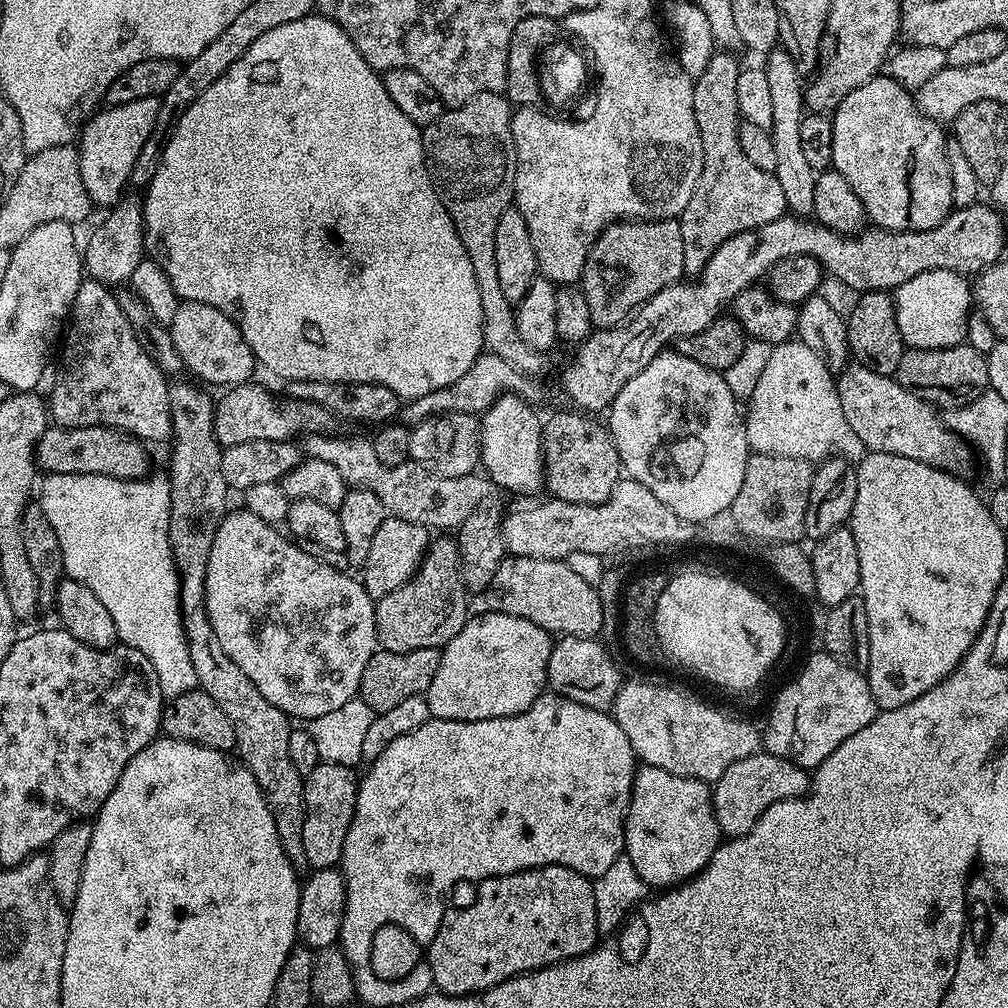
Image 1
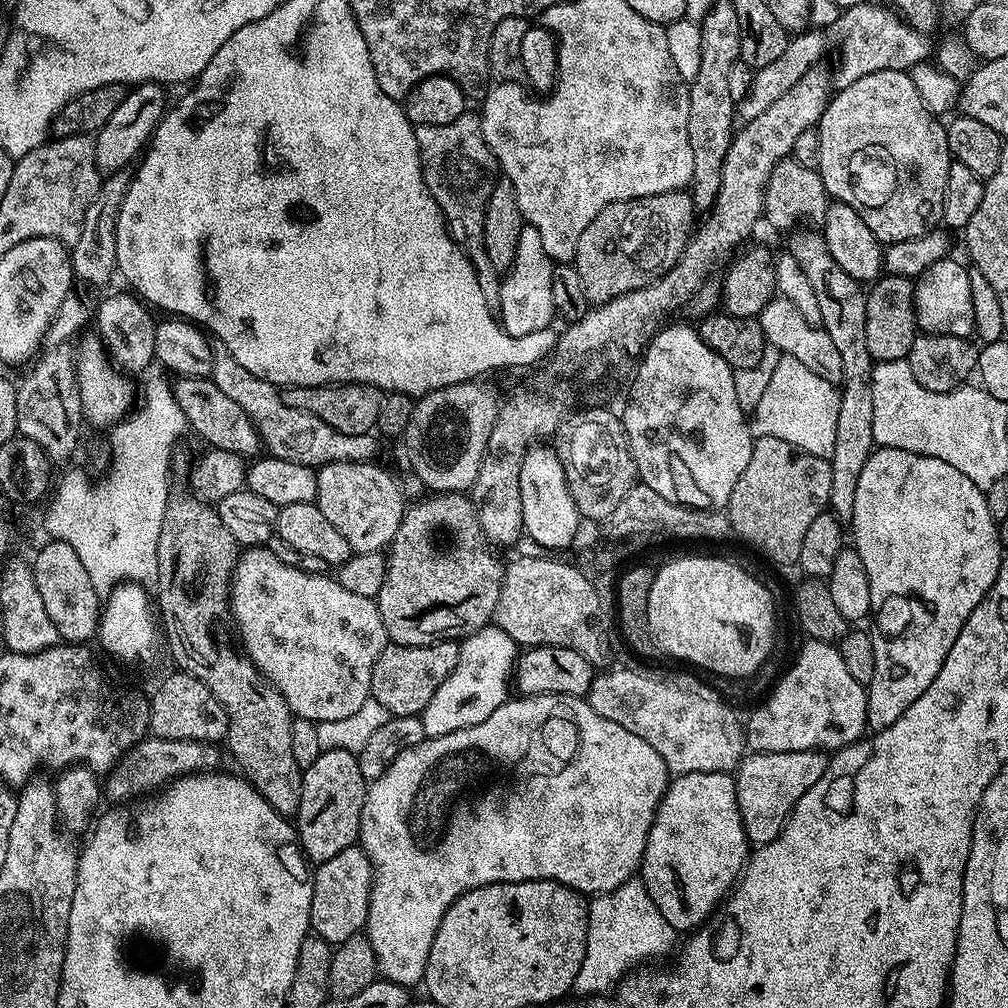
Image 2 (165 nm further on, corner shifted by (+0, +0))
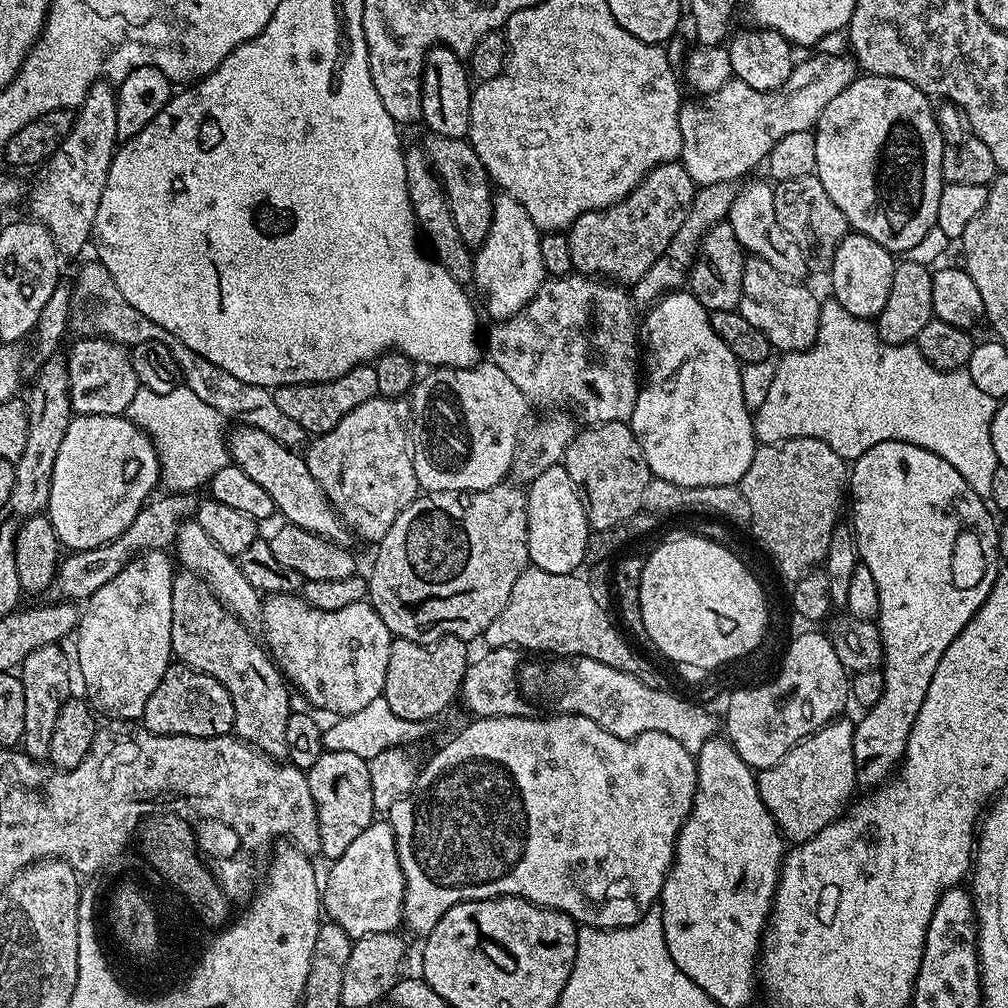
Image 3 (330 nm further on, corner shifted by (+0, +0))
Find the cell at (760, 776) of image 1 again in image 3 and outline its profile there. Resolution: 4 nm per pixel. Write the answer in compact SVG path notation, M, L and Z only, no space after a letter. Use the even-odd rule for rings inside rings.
M844 719L831 720L789 748L777 764L759 769L756 778L758 794L762 794L762 802L766 802L766 810L770 810L780 828L780 835L793 845L806 843L844 815L853 799L852 791L857 791L854 762L856 726L851 719Z

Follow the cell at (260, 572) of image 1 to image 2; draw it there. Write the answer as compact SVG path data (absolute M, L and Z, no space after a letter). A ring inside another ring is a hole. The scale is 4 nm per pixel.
M252 546L245 552L248 553L245 556L243 553L236 561L236 571L232 575L230 589L232 618L244 651L256 663L256 668L268 679L268 682L274 685L282 694L282 698L288 704L293 717L313 722L333 722L335 719L349 718L360 710L362 704L371 697L374 662L378 662L378 654L382 654L382 650L390 642L384 629L382 614L378 610L375 599L346 590L346 586L339 584L331 575L308 573L301 568L296 568L294 565L287 565L286 562L280 561L267 546Z

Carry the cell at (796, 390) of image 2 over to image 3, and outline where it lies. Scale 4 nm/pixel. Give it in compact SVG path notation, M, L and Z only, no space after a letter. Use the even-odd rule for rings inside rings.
M831 298L820 305L816 340L801 352L786 352L776 360L774 380L766 400L754 412L752 429L760 444L777 444L794 438L818 438L846 462L854 462L870 446L897 440L946 458L979 496L990 494L994 470L998 466L990 426L996 413L997 397L974 386L974 378L966 370L947 372L936 368L918 351L915 343L887 344L870 320L859 320Z

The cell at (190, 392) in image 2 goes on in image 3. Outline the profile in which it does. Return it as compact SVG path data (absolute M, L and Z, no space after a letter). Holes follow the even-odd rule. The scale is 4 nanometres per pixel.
M243 426L235 430L237 432L230 436L231 463L246 470L246 474L250 474L250 478L254 478L254 482L258 482L258 486L262 486L266 494L270 494L277 513L281 517L284 515L283 519L287 523L302 530L310 530L322 538L333 540L335 544L347 545L349 529L333 510L322 486L314 482L314 474L310 474L307 459L299 451L282 446L282 442L270 438L270 434L262 430Z

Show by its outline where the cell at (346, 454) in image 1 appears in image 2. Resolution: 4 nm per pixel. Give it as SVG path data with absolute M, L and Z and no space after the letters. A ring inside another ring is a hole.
M220 354L213 359L210 378L218 386L218 390L222 390L222 394L226 394L233 402L238 402L242 410L246 410L250 422L256 425L256 432L260 435L263 447L273 456L286 458L286 462L298 462L313 470L318 470L330 462L362 462L377 459L375 435L342 434L342 430L326 426L322 418L306 410L294 410L286 406L286 402L282 402L281 389L277 385L250 374L250 370L238 366L238 362L234 362L230 355Z

